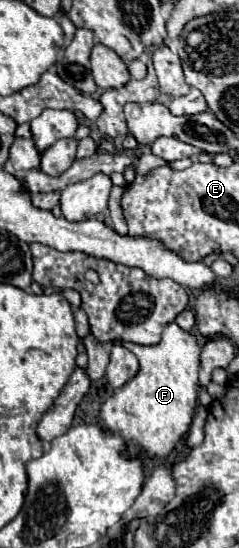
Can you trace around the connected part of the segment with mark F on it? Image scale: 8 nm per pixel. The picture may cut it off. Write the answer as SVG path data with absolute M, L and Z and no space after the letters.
M169 323L163 329L161 345L133 345L131 342L112 342L127 347L137 355L141 369L137 377L125 383L121 389L111 395L99 413L101 429L123 437L127 457L161 457L167 459L175 445L185 439L195 407L197 407L197 389L199 389L199 345L197 339L183 331L177 323Z

